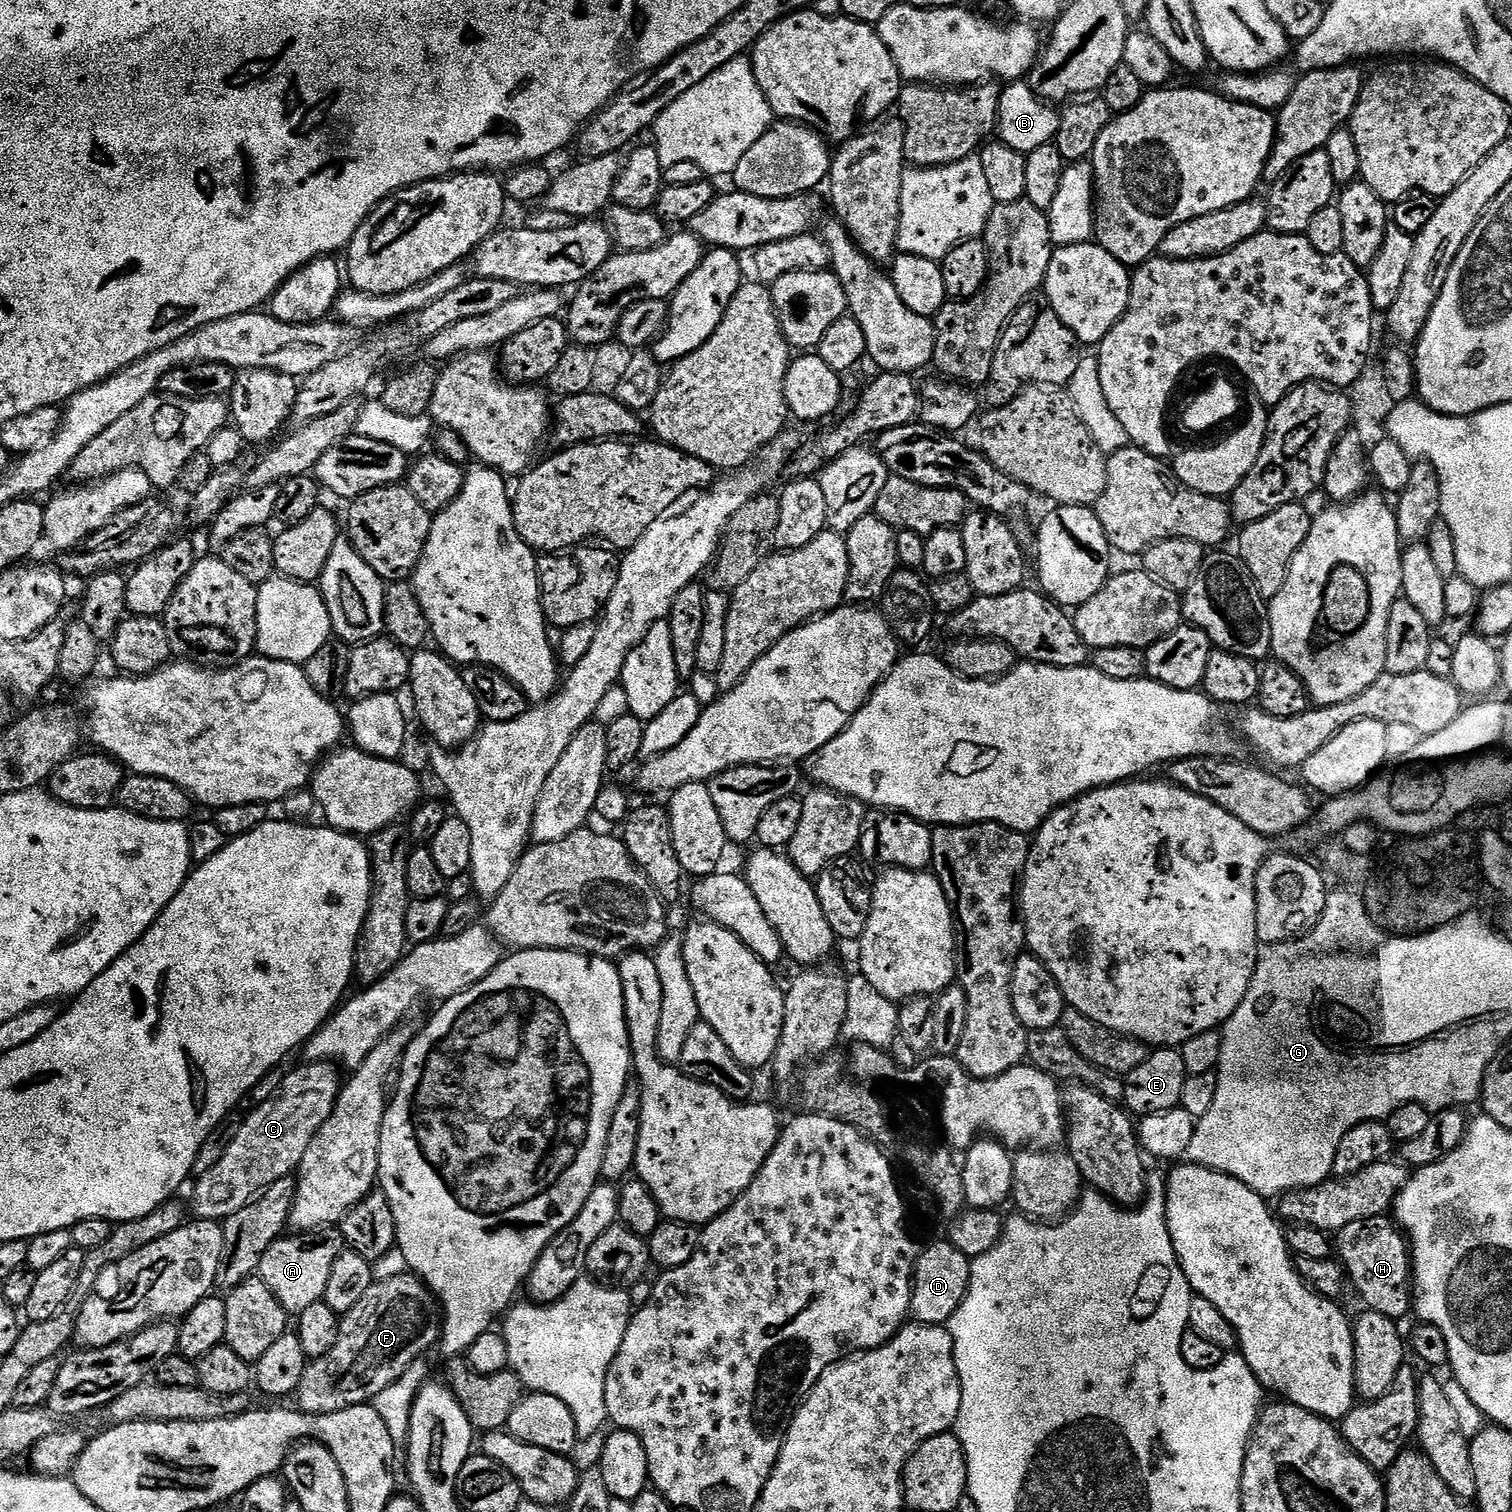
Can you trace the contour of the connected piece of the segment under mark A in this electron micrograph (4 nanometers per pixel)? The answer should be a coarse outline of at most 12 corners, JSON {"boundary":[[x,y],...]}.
{"boundary":[[339,1227],[285,1234],[258,1279],[288,1313],[323,1300]]}

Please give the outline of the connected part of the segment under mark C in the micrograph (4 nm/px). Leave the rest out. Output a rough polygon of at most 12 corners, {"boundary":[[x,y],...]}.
{"boundary":[[304,1062],[243,1117],[195,1181],[197,1219],[228,1219],[299,1169],[342,1087]]}

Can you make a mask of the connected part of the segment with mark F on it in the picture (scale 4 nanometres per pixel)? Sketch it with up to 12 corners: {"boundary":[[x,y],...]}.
{"boundary":[[415,1274],[376,1280],[311,1361],[299,1411],[375,1401],[442,1336]]}

